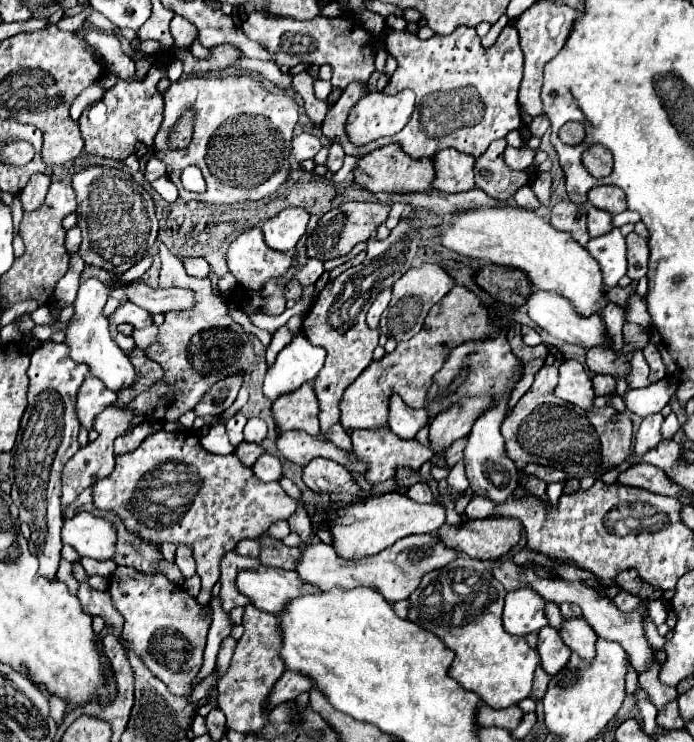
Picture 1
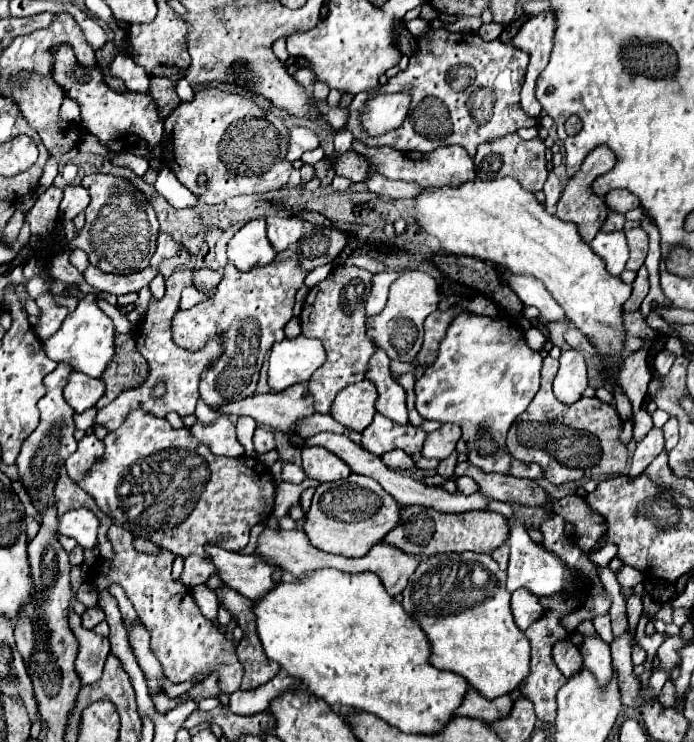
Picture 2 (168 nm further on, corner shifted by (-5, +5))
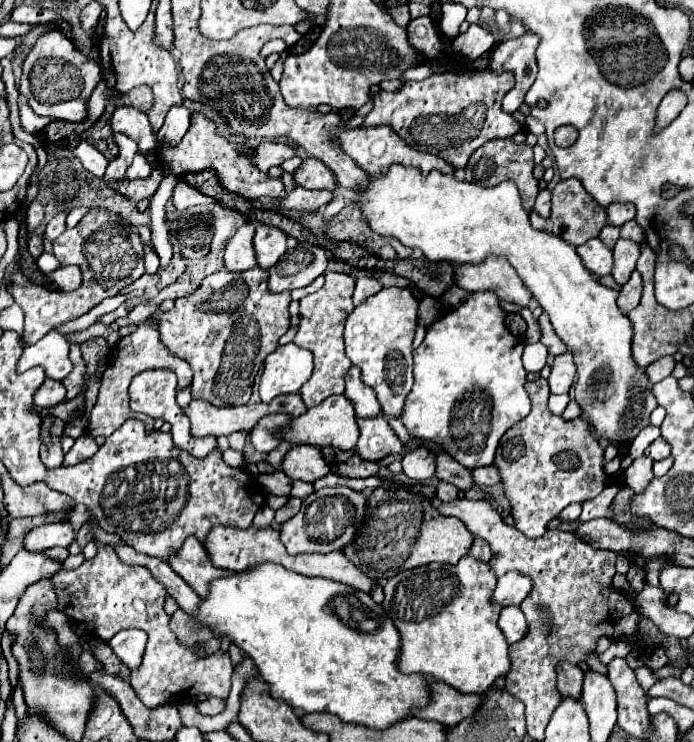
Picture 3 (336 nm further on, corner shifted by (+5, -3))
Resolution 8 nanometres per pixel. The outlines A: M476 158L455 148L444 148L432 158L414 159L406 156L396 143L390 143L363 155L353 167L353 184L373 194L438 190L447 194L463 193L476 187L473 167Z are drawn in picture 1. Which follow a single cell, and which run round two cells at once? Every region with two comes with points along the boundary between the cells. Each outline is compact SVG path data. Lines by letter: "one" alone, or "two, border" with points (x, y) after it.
A: two, border (432, 158), (433, 176), (430, 182), (432, 189)

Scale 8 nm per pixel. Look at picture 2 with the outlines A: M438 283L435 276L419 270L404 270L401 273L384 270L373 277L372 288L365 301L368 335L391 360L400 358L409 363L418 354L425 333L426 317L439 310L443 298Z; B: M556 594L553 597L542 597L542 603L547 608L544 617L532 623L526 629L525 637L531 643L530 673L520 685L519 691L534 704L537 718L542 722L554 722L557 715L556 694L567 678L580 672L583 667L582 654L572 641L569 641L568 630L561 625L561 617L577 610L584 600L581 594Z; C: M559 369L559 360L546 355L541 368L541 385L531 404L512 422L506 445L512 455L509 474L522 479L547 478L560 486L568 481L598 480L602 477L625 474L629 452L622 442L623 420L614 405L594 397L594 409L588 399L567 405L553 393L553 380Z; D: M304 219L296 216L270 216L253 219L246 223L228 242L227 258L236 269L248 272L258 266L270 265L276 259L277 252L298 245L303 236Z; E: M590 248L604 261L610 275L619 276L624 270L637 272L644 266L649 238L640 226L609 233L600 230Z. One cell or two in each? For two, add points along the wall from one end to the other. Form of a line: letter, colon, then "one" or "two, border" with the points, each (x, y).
A: two, border (400, 273), (388, 289), (387, 300), (383, 309), (367, 318)
B: two, border (568, 639), (560, 638), (552, 646), (550, 652), (555, 666), (566, 678)
C: two, border (512, 458), (524, 462), (532, 461), (542, 470), (545, 476)
D: two, border (265, 219), (266, 238), (276, 252)
E: two, border (625, 231), (628, 247), (628, 258), (625, 263), (626, 269)

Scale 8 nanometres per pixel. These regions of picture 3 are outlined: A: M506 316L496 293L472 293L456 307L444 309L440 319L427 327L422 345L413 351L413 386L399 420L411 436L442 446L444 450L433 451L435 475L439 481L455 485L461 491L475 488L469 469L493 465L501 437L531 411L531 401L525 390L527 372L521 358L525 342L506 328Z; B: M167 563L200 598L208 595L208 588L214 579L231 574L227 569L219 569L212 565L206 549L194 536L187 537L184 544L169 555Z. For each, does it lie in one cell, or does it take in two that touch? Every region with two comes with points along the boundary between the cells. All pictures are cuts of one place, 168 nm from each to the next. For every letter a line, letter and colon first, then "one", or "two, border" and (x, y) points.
A: two, border (442, 450), (445, 450), (468, 470)
B: one

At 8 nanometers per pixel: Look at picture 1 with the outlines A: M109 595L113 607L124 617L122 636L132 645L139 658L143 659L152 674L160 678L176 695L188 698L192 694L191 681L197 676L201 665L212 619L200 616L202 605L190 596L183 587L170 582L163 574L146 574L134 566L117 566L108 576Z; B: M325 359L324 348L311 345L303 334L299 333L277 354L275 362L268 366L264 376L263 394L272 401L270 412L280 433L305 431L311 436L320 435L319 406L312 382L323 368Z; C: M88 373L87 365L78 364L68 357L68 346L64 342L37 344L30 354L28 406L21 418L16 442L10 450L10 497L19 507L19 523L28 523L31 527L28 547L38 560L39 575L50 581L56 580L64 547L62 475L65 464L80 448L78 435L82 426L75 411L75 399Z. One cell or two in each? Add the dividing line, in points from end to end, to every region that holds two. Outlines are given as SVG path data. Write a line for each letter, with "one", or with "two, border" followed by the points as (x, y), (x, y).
A: one
B: two, border (311, 383), (305, 382), (272, 401)
C: one

